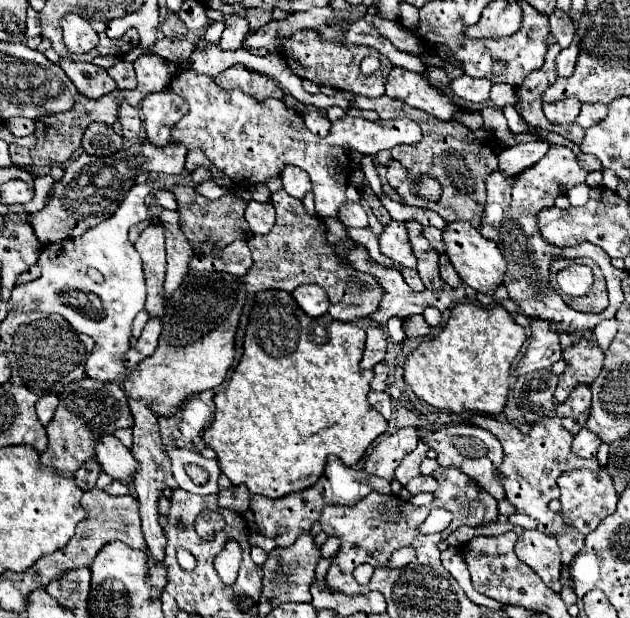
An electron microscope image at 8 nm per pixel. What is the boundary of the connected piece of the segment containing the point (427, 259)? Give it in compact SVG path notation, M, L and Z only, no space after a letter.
M414 219L405 221L408 234L410 234L410 242L412 242L412 250L418 258L418 274L424 282L424 286L428 290L440 290L442 288L442 278L438 274L438 252L428 244L428 240L422 236L420 232L420 223Z

